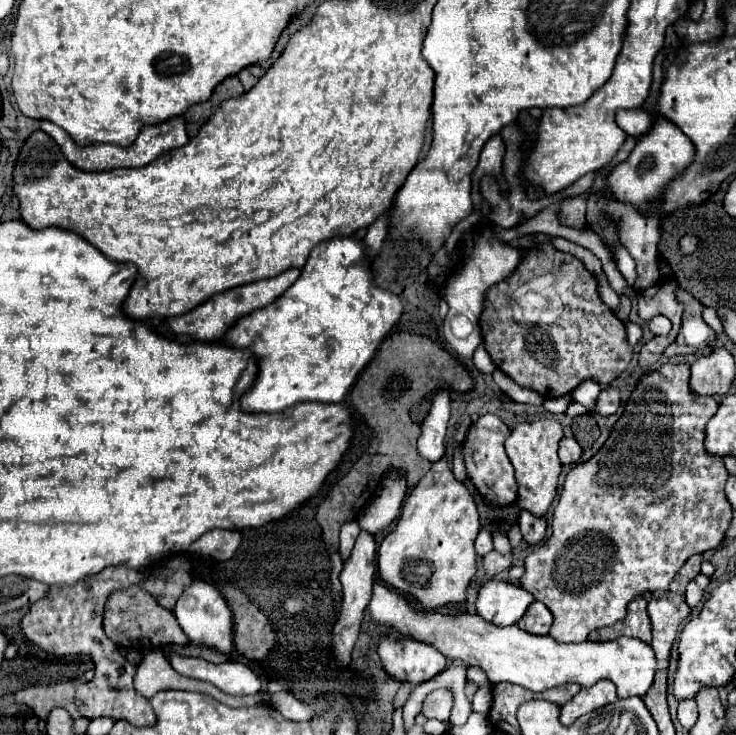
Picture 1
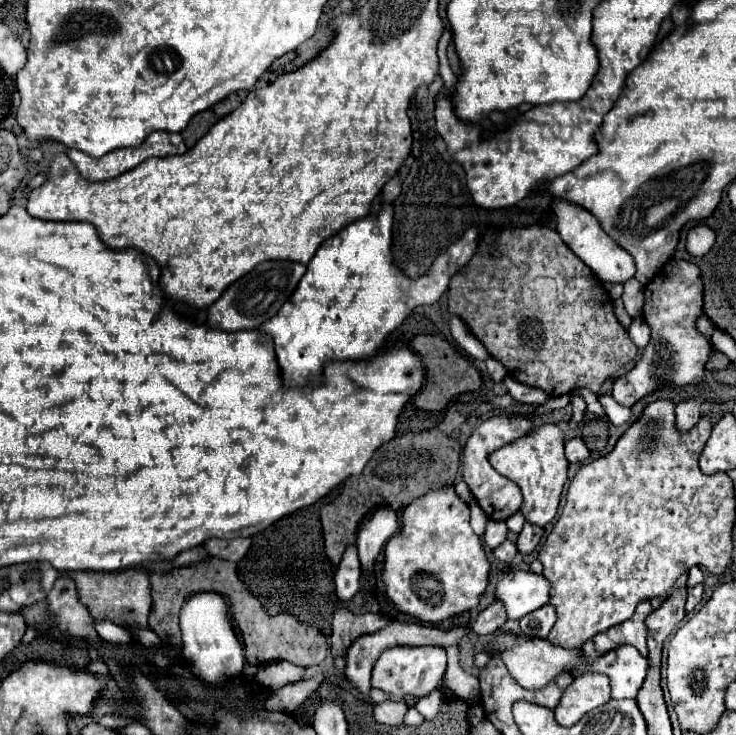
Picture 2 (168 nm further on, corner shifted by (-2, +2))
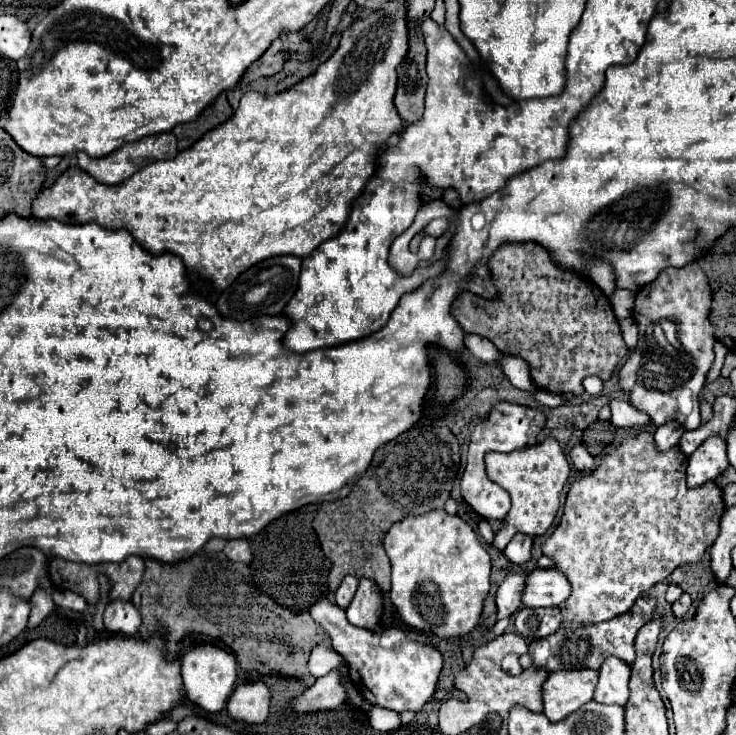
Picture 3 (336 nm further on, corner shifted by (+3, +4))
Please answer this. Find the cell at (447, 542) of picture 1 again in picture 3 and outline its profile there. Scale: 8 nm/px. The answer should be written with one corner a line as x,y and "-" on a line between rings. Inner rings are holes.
446,511
404,519
388,531
384,549
392,565
390,599
408,629
444,639
474,631
490,591
490,555
464,519

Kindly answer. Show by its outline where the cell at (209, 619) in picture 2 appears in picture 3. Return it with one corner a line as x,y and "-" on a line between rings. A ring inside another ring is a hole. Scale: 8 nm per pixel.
200,643
196,647
186,647
184,655
182,655
182,679
184,679
188,701
202,707
208,713
222,711
228,697
234,691
236,667
238,665
236,665
234,655
220,647
214,647
208,643

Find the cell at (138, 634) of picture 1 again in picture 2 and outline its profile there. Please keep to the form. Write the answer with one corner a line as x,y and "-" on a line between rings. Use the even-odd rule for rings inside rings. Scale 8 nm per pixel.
125,569
115,573
67,573
77,583
79,599
89,607
89,613
103,621
109,619
115,625
129,627
129,629
151,629
149,627
149,611
151,611
151,585
149,577
141,569
-
129,583
129,593
127,593

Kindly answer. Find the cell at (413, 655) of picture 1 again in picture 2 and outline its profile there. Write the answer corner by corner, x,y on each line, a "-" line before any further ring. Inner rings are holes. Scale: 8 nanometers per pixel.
393,647
377,659
373,667
371,687
391,693
393,701
401,701
405,695
423,697
439,687
439,681
447,667
447,655
443,647

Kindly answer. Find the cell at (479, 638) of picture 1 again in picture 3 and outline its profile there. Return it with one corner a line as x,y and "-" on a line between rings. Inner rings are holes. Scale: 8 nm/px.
608,657
600,667
594,701
604,705
624,705
628,699
628,677
630,667
616,657

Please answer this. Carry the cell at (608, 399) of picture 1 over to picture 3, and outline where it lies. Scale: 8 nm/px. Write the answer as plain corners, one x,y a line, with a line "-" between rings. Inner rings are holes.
690,263
682,269
668,267
664,269
656,281
648,283
636,293
636,305
632,317
638,323
640,339
630,355
630,359
624,363
620,371
620,387
630,395
630,403
640,407
640,411
646,411
656,425
664,425
668,421
678,421
684,431
692,431
700,427
700,413
698,409
694,413
682,415
678,407
678,393
682,389
692,391
692,399
698,399
698,393
704,385
704,375
710,371
714,363
714,329
708,319
712,309
712,291
708,277
698,267
698,263
-
660,319
672,319
676,323
676,337
678,337
678,349
668,343
662,345
654,337
654,327
658,327
-
662,349
666,349
662,353
-
638,371
640,371
640,383
638,383
-
650,379
650,387
644,383

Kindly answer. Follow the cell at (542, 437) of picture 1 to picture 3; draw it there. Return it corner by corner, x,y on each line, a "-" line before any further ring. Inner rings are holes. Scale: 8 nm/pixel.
546,439
522,451
490,453
486,455
486,471
494,483
498,483
510,493
512,499
512,507
504,517
500,531
496,533
494,547
502,551
516,533
526,533
530,537
544,535
558,513
560,491
570,475
570,463
566,461
566,455
562,453
556,439

